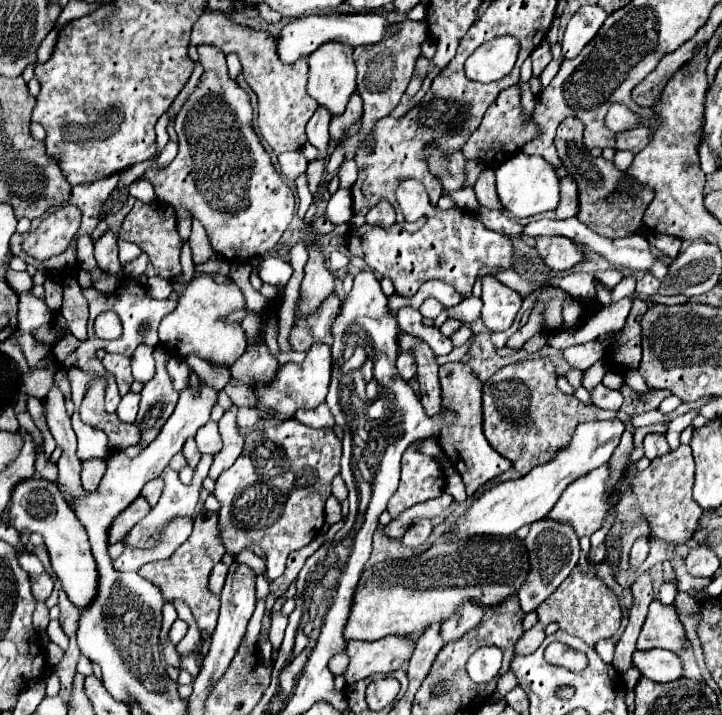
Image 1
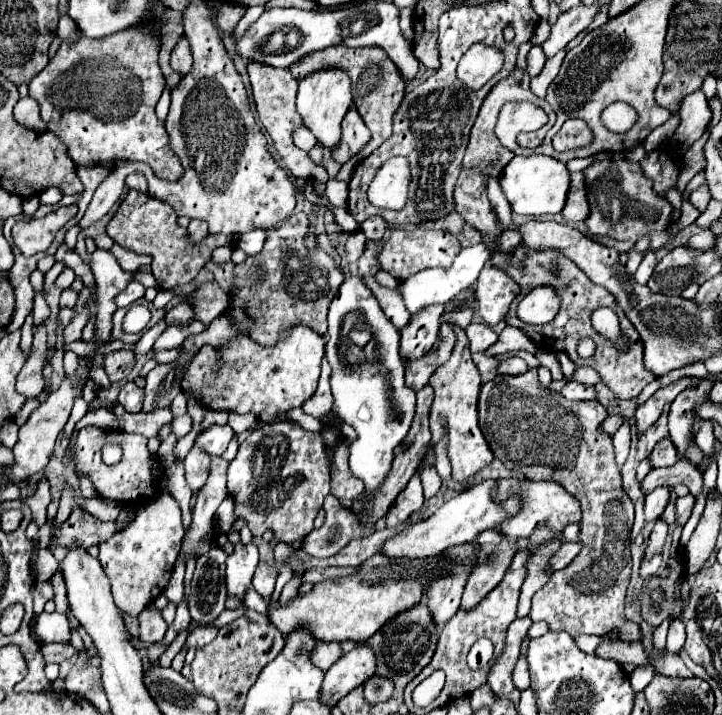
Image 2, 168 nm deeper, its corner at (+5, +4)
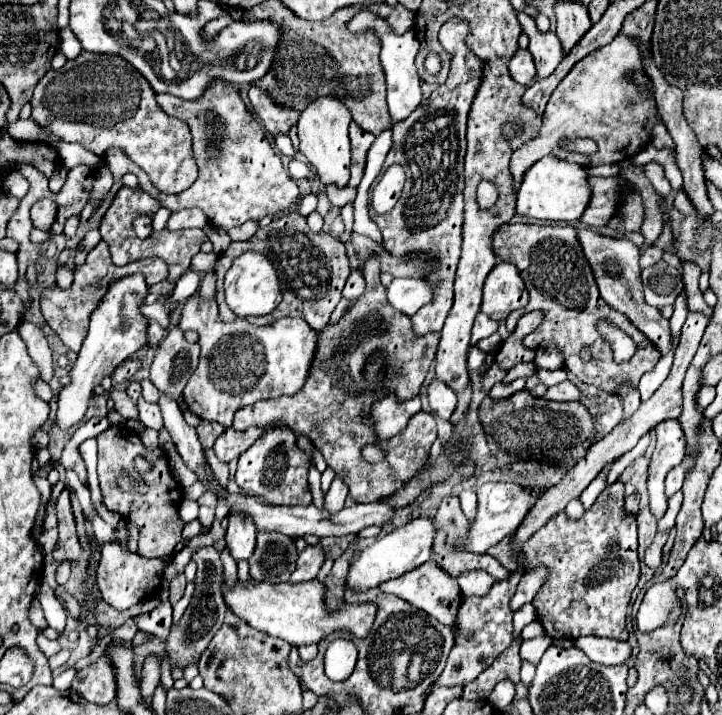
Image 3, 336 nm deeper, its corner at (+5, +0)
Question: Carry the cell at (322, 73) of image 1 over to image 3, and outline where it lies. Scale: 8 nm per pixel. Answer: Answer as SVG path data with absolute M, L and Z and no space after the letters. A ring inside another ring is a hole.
M339 97L315 99L301 111L301 117L297 123L299 139L301 139L299 151L315 167L317 177L325 185L335 183L335 185L343 187L349 181L349 149L351 149L349 147L349 135L347 135L349 123L351 123L351 113L341 103Z

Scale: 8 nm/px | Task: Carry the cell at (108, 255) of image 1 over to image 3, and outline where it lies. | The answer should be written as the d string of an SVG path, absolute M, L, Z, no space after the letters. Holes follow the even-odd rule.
M133 273L129 277L115 279L109 283L105 297L101 299L99 307L91 315L89 333L77 355L77 361L71 365L71 371L69 371L71 383L65 385L57 395L55 425L59 425L59 429L65 431L65 429L81 423L87 413L93 389L101 383L101 379L109 377L121 361L125 361L127 357L131 357L145 345L147 319L139 311L139 305L143 303L145 295L147 295L147 283L141 273Z

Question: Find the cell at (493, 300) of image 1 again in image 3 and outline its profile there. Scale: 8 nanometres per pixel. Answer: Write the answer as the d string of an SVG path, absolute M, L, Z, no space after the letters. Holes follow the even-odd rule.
M497 263L483 287L481 311L493 321L503 321L515 309L527 305L527 289L511 263Z

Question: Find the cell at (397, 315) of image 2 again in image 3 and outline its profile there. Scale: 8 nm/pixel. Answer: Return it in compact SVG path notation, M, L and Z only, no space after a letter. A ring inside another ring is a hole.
M355 269L351 275L349 275L349 281L347 281L347 285L345 285L345 289L343 289L343 295L347 297L347 299L359 299L361 295L365 293L365 277Z

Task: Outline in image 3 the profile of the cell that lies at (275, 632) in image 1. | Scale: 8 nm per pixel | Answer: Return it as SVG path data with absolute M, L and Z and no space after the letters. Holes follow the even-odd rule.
M307 547L303 553L299 553L297 557L297 567L293 571L293 575L289 577L291 583L301 583L301 581L311 581L315 579L321 563L325 559L325 551L321 547Z

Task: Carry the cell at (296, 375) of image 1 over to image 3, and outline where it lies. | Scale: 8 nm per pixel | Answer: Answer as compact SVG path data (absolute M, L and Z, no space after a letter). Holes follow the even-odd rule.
M189 297L187 303L181 309L181 319L179 319L181 329L195 329L199 333L199 345L201 345L201 363L191 375L185 391L183 391L183 401L187 403L189 411L195 415L207 419L207 421L219 421L225 427L231 427L233 415L237 409L253 405L263 399L275 399L281 395L295 395L301 391L305 385L311 363L317 351L317 333L301 319L281 319L275 321L273 325L267 327L255 327L249 325L243 317L239 317L233 323L223 323L217 317L217 303L215 301L205 301L195 297Z

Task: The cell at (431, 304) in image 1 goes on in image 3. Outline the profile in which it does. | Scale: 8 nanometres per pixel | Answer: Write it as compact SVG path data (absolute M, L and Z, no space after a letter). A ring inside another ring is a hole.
M393 279L387 287L387 297L397 311L411 317L433 299L433 289L435 283L429 279Z

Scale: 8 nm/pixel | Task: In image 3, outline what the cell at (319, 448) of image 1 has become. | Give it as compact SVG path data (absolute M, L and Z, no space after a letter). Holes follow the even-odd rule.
M291 429L265 431L247 451L241 453L235 483L243 493L263 497L273 505L311 505L313 497L307 487L311 457L295 443Z

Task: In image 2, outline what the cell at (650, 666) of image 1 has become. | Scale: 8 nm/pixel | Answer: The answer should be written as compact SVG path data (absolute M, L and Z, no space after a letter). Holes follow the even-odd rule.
M605 639L605 641L601 641L601 645L595 649L595 655L603 657L603 659L613 659L619 665L633 663L637 667L651 661L639 641L621 641L621 639Z

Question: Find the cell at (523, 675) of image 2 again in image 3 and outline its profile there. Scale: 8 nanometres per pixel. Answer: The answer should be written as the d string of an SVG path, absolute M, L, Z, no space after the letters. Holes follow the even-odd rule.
M541 635L541 637L537 637L537 639L523 641L523 643L521 643L521 659L537 665L539 659L541 659L541 655L545 653L545 649L547 649L551 643L553 643L553 639L551 639L549 635Z

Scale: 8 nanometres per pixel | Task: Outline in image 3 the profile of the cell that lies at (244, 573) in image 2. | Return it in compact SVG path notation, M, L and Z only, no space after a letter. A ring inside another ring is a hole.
M229 513L229 529L227 529L227 549L235 561L247 561L255 551L255 529L251 521L245 521L239 513Z

